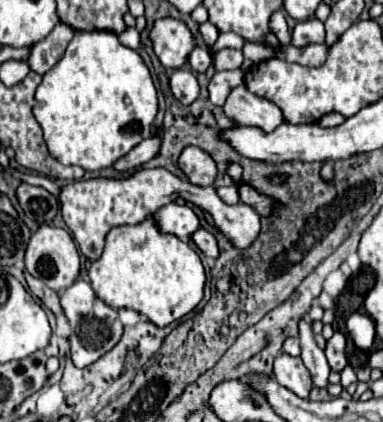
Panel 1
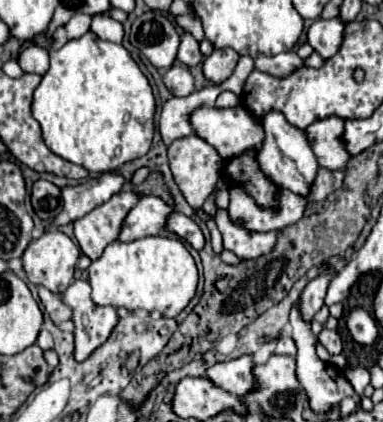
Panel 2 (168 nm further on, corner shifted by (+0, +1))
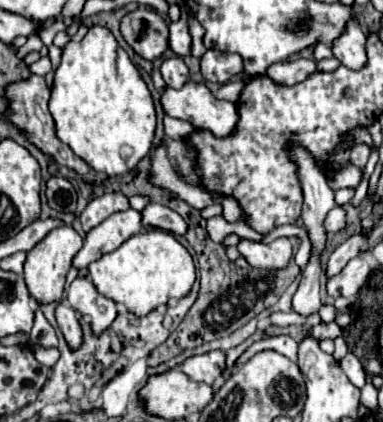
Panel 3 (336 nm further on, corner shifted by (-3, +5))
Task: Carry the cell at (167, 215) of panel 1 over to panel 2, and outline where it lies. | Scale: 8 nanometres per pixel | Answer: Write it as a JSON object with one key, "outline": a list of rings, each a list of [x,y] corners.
{"outline":[[[141,197],[137,205],[127,213],[117,241],[129,243],[141,237],[157,235],[163,231],[167,215],[173,211],[163,199],[159,197]]]}

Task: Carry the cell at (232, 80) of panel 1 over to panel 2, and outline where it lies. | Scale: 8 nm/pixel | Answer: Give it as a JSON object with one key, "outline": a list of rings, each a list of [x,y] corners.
{"outline":[[[223,91],[217,101],[215,101],[215,107],[235,107],[239,103],[239,95],[231,93],[231,91]]]}

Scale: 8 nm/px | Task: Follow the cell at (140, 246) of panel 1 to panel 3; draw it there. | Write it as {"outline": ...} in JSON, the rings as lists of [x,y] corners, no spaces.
{"outline":[[[150,229],[144,233],[138,233],[134,237],[130,237],[128,241],[124,241],[116,251],[102,255],[98,261],[88,265],[92,283],[96,287],[96,291],[116,303],[122,303],[128,311],[132,311],[134,315],[142,317],[146,313],[150,313],[152,309],[156,309],[158,305],[168,303],[170,299],[182,299],[190,293],[194,281],[196,281],[196,267],[194,267],[194,259],[190,255],[190,251],[172,237],[172,233],[162,231],[162,229]]]}

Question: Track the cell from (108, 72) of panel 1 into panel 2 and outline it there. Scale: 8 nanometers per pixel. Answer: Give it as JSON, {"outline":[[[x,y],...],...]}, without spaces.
{"outline":[[[87,31],[81,39],[75,39],[75,41],[69,41],[65,43],[61,49],[53,51],[51,53],[51,67],[49,71],[43,75],[43,81],[41,85],[35,89],[35,101],[33,101],[33,117],[39,121],[41,129],[43,129],[43,139],[47,143],[47,147],[57,153],[59,157],[75,163],[75,165],[81,165],[85,167],[89,173],[109,173],[109,171],[115,171],[117,167],[121,167],[123,163],[129,163],[133,159],[139,159],[143,157],[149,147],[151,147],[151,139],[153,139],[153,115],[155,115],[155,99],[153,99],[153,91],[151,91],[151,85],[147,81],[147,77],[141,73],[141,69],[137,67],[137,63],[131,59],[129,51],[119,45],[119,43],[111,43],[111,41],[103,41],[99,39],[93,31]]]}

